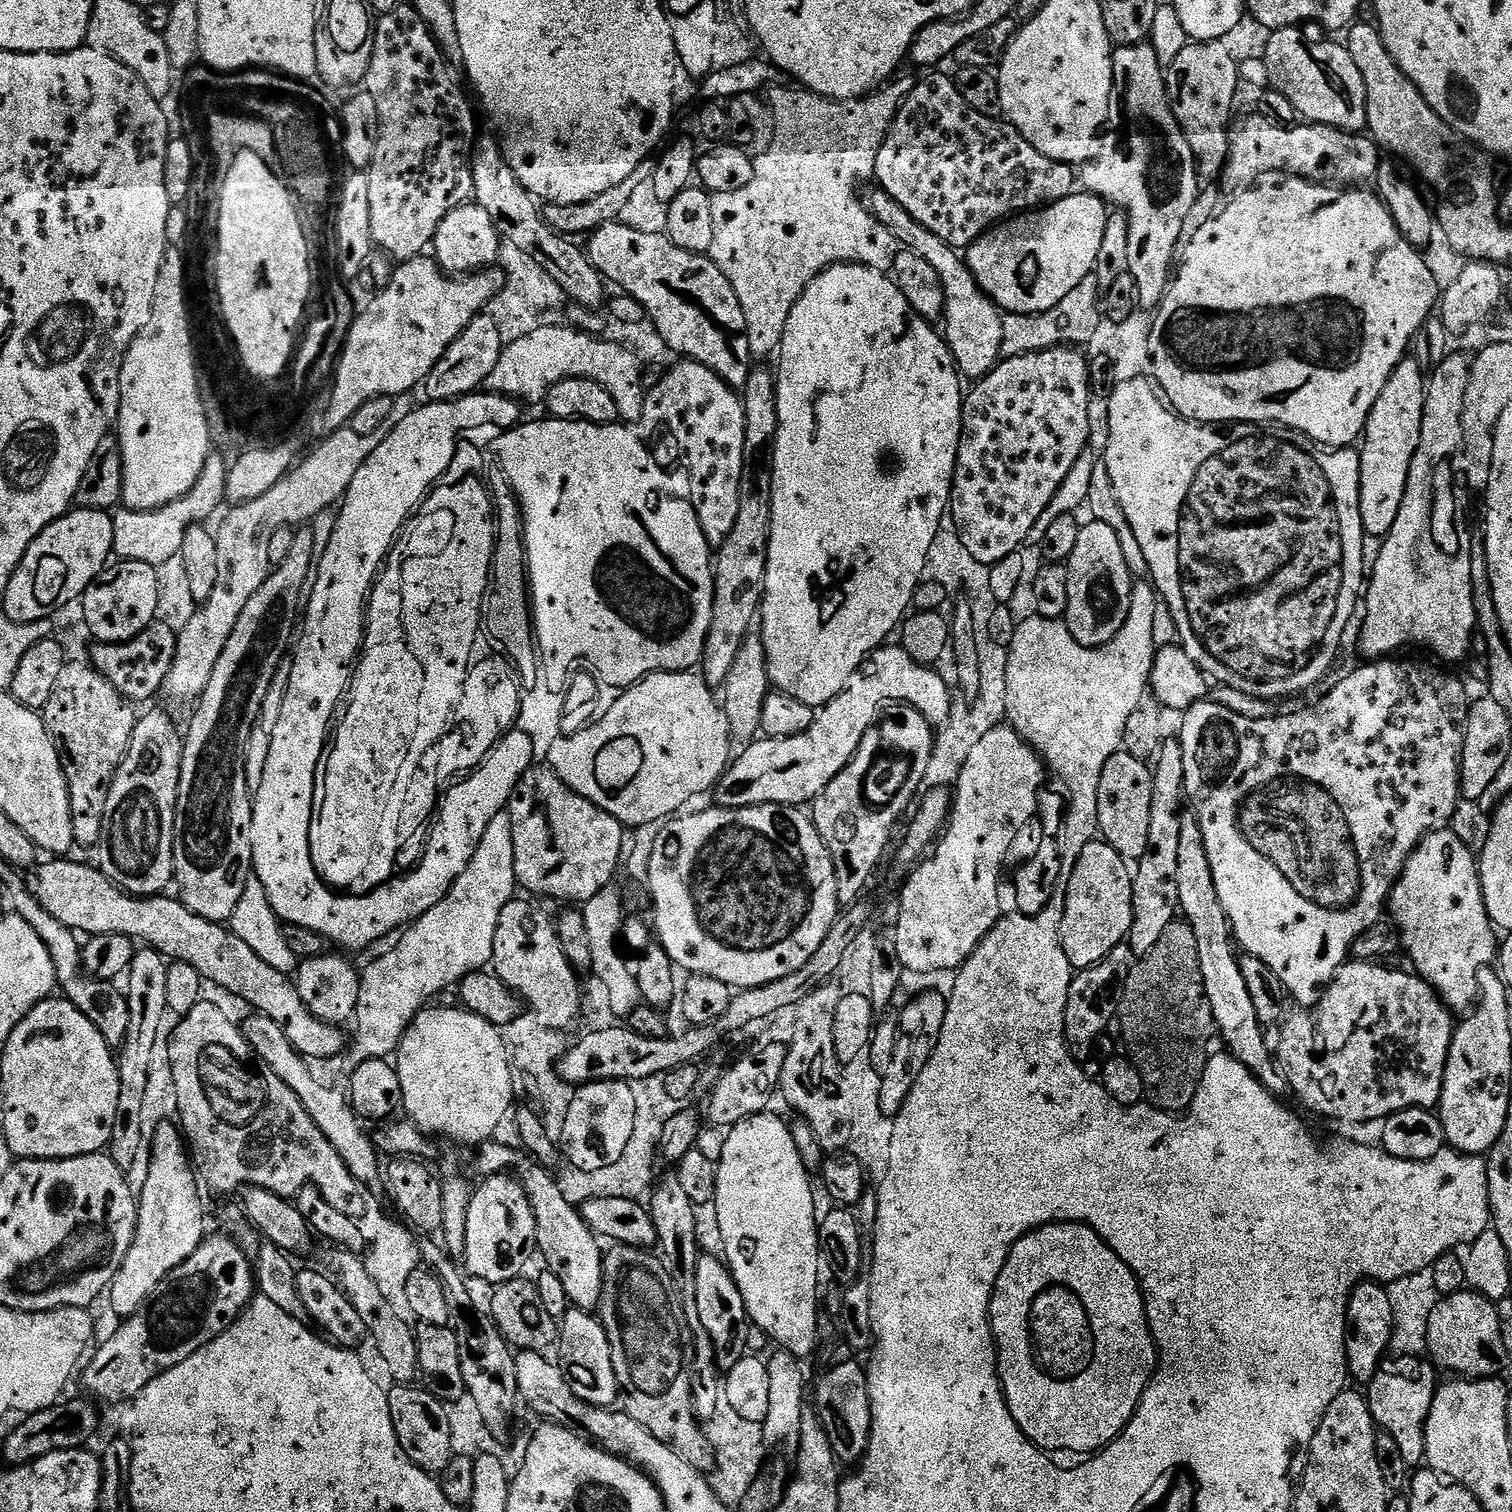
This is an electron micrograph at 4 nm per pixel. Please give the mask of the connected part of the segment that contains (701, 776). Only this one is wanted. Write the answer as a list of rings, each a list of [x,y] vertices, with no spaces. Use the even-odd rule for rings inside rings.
[[[695,671],[652,672],[631,688],[623,689],[597,724],[581,727],[572,736],[561,735],[560,740],[554,741],[548,748],[547,767],[562,778],[566,786],[629,829],[655,820],[667,821],[695,796],[711,793],[730,763],[728,723],[723,707],[712,701],[712,692],[703,675]]]

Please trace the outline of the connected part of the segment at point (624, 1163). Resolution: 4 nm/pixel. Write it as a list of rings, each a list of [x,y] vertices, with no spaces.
[[[656,1098],[652,1103],[637,1100],[633,1109],[637,1113],[632,1120],[632,1131],[625,1140],[624,1148],[621,1148],[618,1162],[614,1166],[608,1166],[606,1170],[584,1171],[573,1168],[570,1172],[572,1185],[561,1185],[562,1196],[575,1204],[581,1204],[594,1197],[625,1197],[628,1200],[641,1201],[651,1189],[652,1170],[654,1168],[654,1158],[658,1154],[658,1130],[666,1122],[672,1119],[676,1111],[676,1104],[667,1098]]]

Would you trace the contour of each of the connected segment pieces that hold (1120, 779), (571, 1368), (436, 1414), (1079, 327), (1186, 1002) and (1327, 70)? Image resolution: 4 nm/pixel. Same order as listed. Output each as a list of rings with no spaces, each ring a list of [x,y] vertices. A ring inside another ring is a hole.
[[[1118,751],[1102,766],[1098,782],[1098,814],[1095,827],[1105,844],[1114,846],[1129,862],[1138,862],[1150,842],[1150,802],[1154,798],[1153,769],[1126,751]]]
[[[572,1308],[564,1315],[558,1324],[558,1349],[560,1357],[558,1363],[564,1372],[570,1390],[578,1398],[588,1404],[596,1404],[600,1408],[607,1408],[617,1403],[621,1395],[620,1384],[614,1374],[614,1362],[610,1354],[610,1342],[604,1325],[592,1312],[583,1312],[581,1308]]]
[[[395,1386],[387,1394],[390,1418],[394,1422],[394,1434],[398,1434],[402,1450],[406,1450],[406,1454],[423,1472],[444,1472],[453,1457],[451,1430],[445,1405],[420,1386]]]
[[[1089,278],[1082,281],[1058,306],[1045,312],[1010,312],[1004,316],[1002,322],[1002,348],[1001,357],[1021,356],[1034,354],[1047,348],[1064,346],[1084,346],[1093,337],[1102,321],[1102,308],[1098,303],[1095,292],[1098,285],[1095,279]]]
[[[1174,922],[1170,926],[1166,926],[1166,931],[1162,933],[1162,938],[1158,938],[1158,942],[1149,952],[1143,953],[1132,964],[1128,976],[1123,981],[1122,996],[1119,1005],[1118,1017],[1122,1022],[1121,1041],[1124,1046],[1123,1051],[1126,1053],[1133,1066],[1138,1070],[1138,1074],[1142,1074],[1142,1086],[1147,1103],[1153,1108],[1159,1108],[1162,1112],[1171,1112],[1173,1114],[1183,1114],[1187,1112],[1188,1107],[1194,1102],[1194,1098],[1200,1089],[1200,1083],[1204,1077],[1204,1071],[1208,1065],[1210,1049],[1208,1043],[1212,1040],[1212,1035],[1217,1035],[1218,1029],[1214,1022],[1214,1014],[1210,1010],[1210,998],[1206,998],[1206,990],[1202,982],[1202,966],[1198,962],[1198,942],[1194,942],[1194,930],[1190,930],[1187,922]]]
[[[1299,27],[1278,28],[1271,33],[1269,44],[1266,46],[1263,60],[1266,70],[1269,71],[1269,82],[1273,89],[1280,91],[1293,104],[1293,110],[1297,117],[1303,118],[1305,121],[1314,124],[1326,124],[1329,128],[1341,128],[1344,132],[1360,134],[1367,129],[1368,126],[1368,107],[1366,106],[1366,82],[1362,82],[1362,74],[1358,71],[1358,66],[1354,66],[1354,58],[1350,58],[1347,47],[1343,43],[1340,44],[1307,44],[1304,36],[1300,33]]]

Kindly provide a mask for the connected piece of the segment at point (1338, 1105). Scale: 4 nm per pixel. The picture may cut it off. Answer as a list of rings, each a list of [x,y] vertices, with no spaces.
[[[1356,958],[1338,969],[1316,1006],[1316,1020],[1304,1012],[1293,1011],[1283,1021],[1280,1045],[1274,1048],[1287,1087],[1296,1091],[1297,1098],[1310,1111],[1344,1124],[1368,1124],[1371,1120],[1383,1122],[1407,1108],[1432,1110],[1439,1105],[1454,1016],[1422,977]]]

